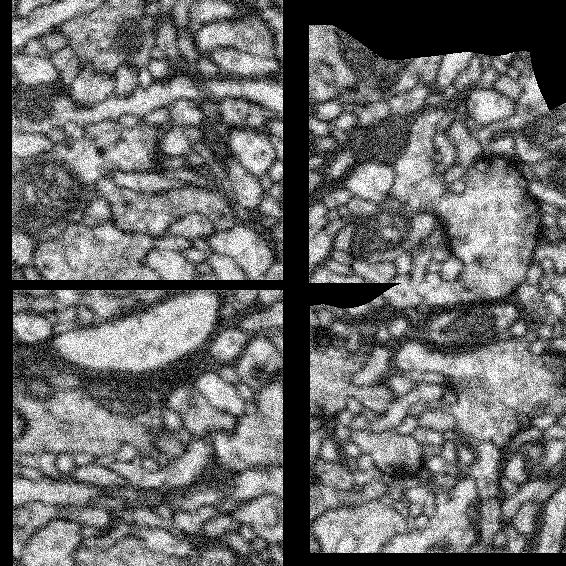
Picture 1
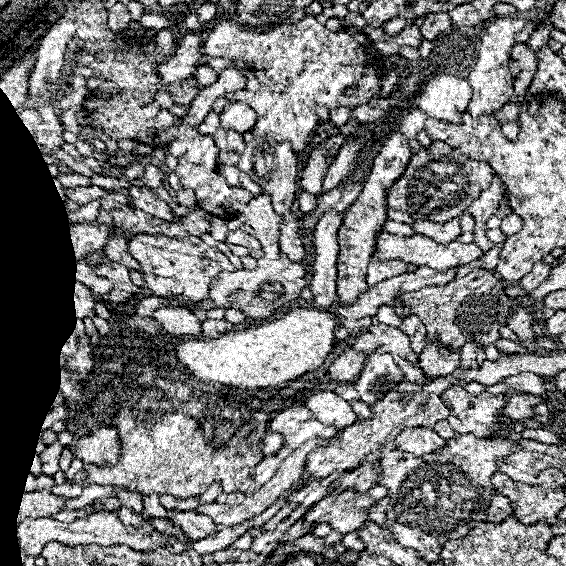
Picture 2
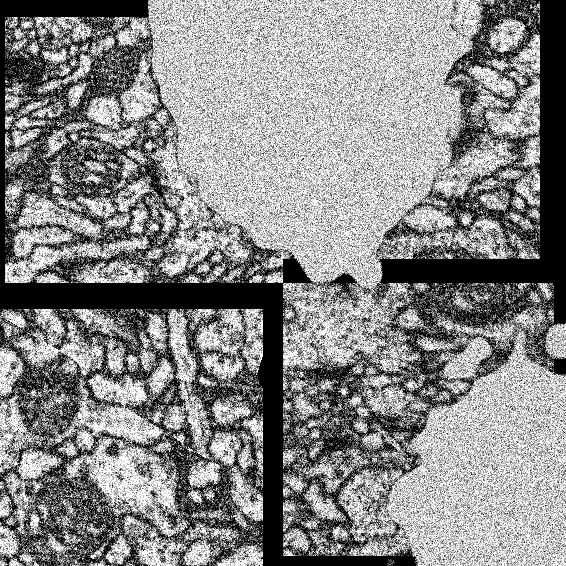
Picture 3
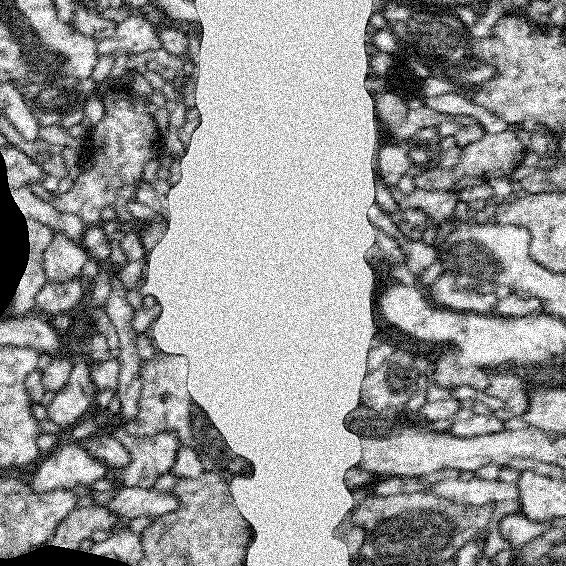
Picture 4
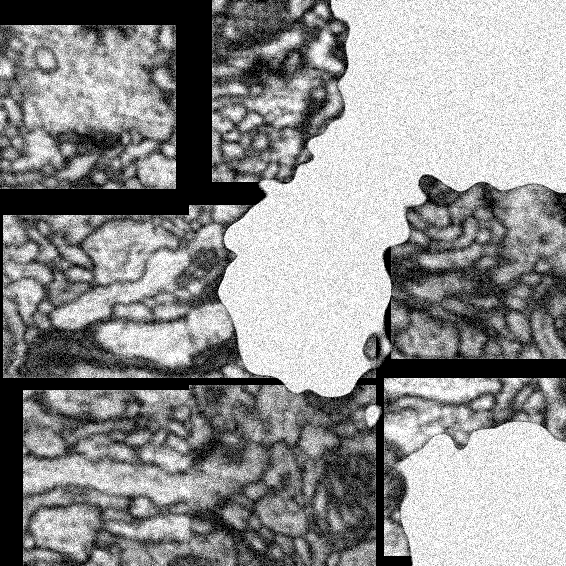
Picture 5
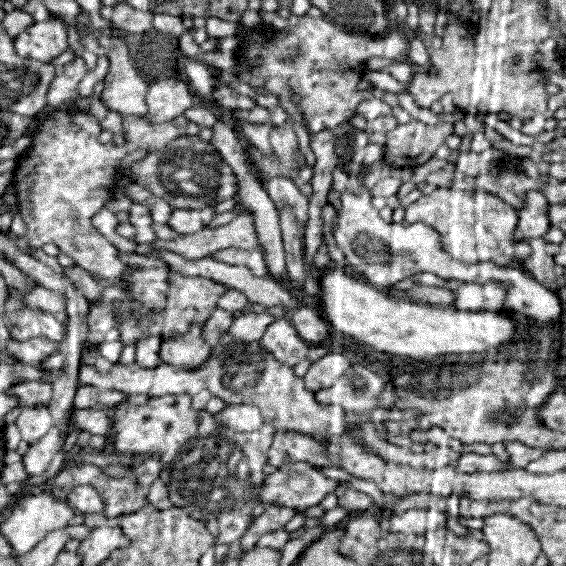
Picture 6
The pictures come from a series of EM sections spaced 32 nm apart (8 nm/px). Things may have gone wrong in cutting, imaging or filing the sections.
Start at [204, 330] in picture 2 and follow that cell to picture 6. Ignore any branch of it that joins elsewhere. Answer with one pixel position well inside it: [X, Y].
[430, 296]

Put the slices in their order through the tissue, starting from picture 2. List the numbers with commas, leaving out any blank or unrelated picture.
2, 1, 6, 3, 5, 4

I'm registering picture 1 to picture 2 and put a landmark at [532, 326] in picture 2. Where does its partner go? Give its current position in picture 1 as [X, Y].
[182, 44]

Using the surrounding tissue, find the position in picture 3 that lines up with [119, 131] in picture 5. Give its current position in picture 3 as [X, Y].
[351, 366]

